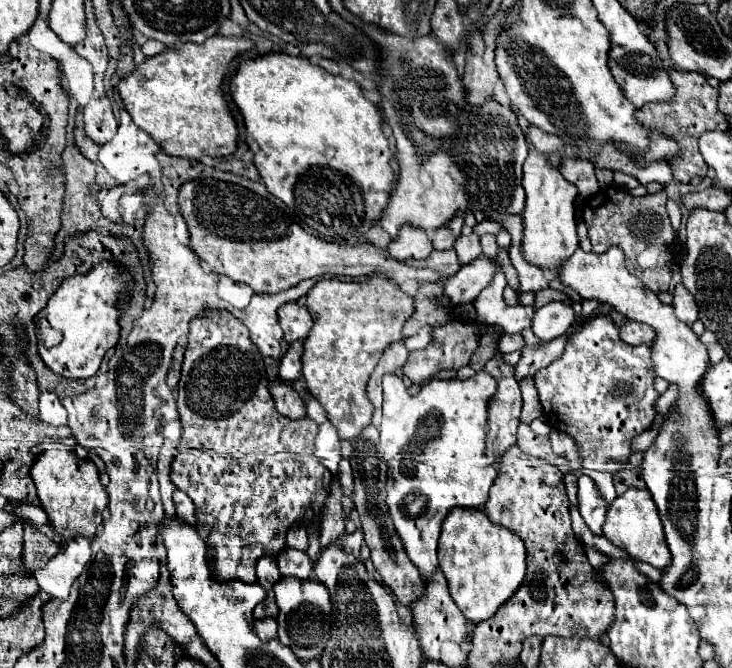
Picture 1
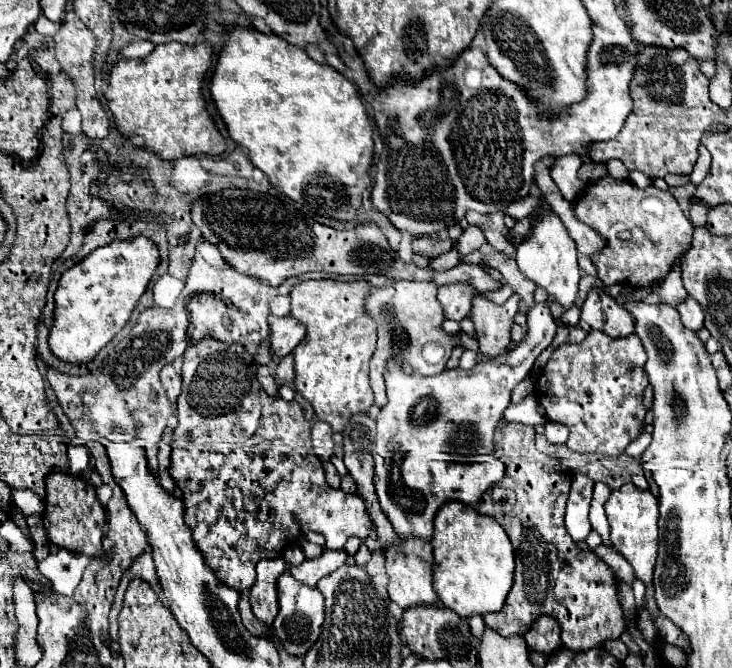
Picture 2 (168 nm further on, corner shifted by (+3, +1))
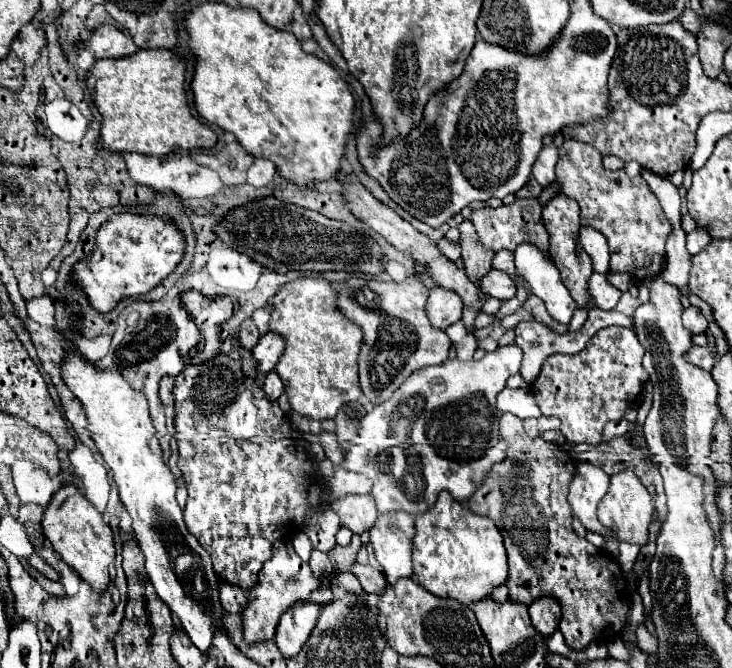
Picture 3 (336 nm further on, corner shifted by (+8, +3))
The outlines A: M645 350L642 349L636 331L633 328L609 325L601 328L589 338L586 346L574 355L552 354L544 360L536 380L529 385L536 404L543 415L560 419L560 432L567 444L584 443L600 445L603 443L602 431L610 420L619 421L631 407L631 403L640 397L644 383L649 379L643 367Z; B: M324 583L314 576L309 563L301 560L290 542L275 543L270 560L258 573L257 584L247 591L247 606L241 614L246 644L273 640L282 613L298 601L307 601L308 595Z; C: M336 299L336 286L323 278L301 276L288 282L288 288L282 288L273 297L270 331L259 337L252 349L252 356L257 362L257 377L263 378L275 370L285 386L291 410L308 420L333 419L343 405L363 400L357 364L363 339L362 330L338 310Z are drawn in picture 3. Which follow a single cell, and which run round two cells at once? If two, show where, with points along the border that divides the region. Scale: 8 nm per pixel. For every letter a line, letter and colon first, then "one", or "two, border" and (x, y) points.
A: one
B: one
C: two, border (270, 331), (278, 333), (284, 343), (283, 351), (274, 366), (275, 369)

